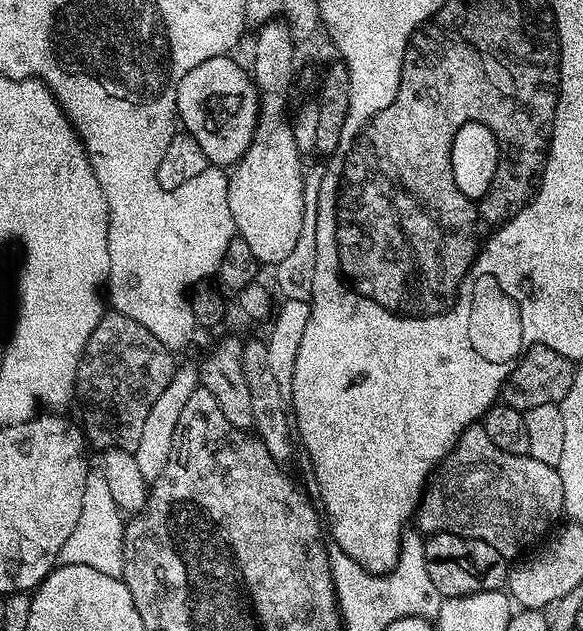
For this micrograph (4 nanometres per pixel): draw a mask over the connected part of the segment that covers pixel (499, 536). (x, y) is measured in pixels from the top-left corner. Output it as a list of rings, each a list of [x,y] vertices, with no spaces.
[[[475,423],[461,431],[453,449],[429,477],[421,502],[417,505],[415,524],[422,533],[450,532],[475,538],[487,542],[487,546],[495,546],[495,550],[507,558],[517,558],[532,540],[540,541],[562,519],[564,510],[563,478],[559,478],[554,465],[539,462],[531,455],[516,456],[499,450],[499,446],[487,438],[485,427]]]

